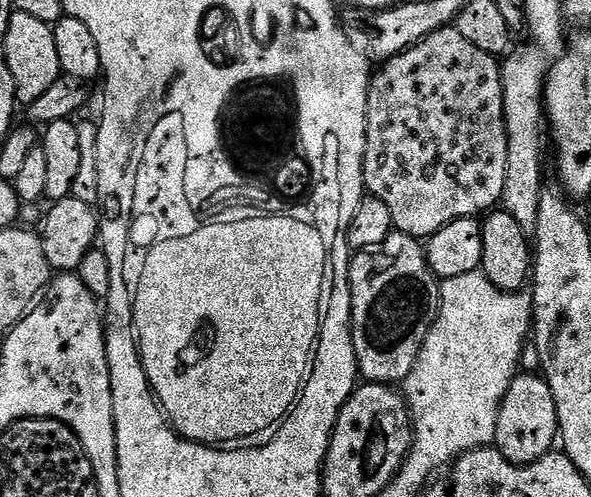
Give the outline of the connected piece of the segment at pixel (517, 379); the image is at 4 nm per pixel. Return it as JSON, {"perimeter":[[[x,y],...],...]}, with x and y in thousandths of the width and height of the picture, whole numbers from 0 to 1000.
{"perimeter":[[[909,753],[870,757],[848,805],[838,887],[841,907],[849,909],[866,934],[897,934],[937,907],[944,885],[942,827],[932,777]]]}

